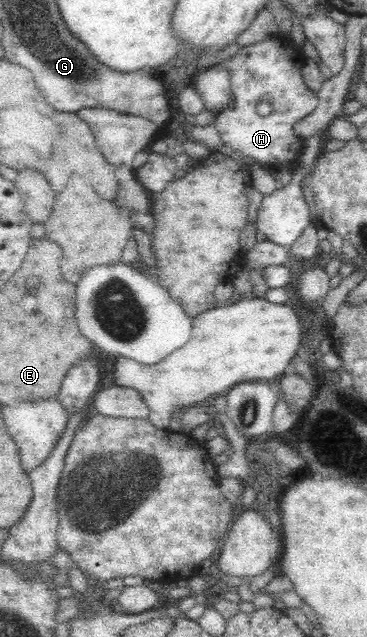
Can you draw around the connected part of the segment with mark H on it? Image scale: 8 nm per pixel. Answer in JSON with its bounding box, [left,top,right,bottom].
[213,38,318,167]

